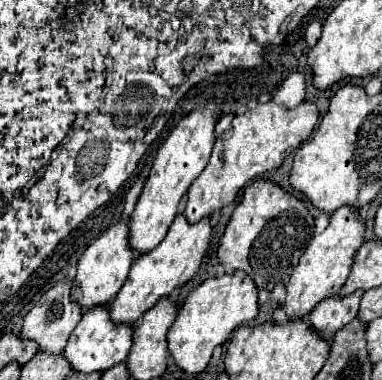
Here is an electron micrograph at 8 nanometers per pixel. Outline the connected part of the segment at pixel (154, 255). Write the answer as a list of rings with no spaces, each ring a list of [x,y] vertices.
[[[179,213],[167,233],[167,237],[151,251],[139,255],[129,271],[129,279],[111,303],[111,319],[115,323],[135,323],[145,311],[149,311],[159,297],[171,295],[177,285],[187,283],[199,269],[201,259],[207,253],[211,239],[211,219],[203,217],[197,223],[189,223],[183,213]]]

